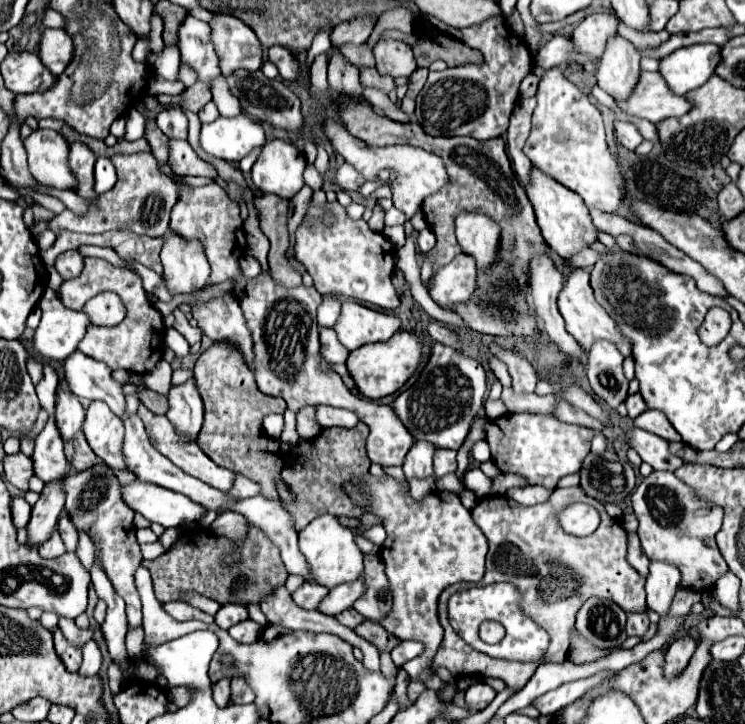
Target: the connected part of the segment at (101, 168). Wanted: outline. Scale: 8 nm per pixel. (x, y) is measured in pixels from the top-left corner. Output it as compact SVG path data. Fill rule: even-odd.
M98 158L96 160L96 168L94 168L94 192L102 194L108 192L110 188L114 188L116 182L116 170L112 166L112 162L108 158Z

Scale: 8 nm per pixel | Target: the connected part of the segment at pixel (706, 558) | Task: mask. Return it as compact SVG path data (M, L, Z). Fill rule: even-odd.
M652 472L632 492L632 508L638 518L638 538L642 550L650 560L670 560L682 572L682 584L712 592L714 580L728 570L716 546L716 532L722 526L722 510L714 508L694 496L690 488L682 486L672 472Z

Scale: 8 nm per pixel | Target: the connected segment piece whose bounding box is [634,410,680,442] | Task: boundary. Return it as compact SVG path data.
M646 410L642 416L638 416L634 420L634 426L642 428L650 434L656 434L656 436L668 440L668 442L680 442L678 432L674 432L674 426L658 410Z

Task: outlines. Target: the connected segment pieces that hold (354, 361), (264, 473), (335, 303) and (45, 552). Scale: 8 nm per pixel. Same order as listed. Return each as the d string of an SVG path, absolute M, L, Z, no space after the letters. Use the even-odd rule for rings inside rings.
M400 330L382 344L372 344L372 346L366 344L366 348L354 350L346 366L356 382L358 392L370 400L380 400L384 396L398 392L406 384L406 380L418 370L420 362L422 362L422 340L412 332Z
M212 344L196 362L194 366L194 380L200 392L200 398L204 402L204 424L198 434L198 446L202 452L218 466L228 468L232 472L240 472L252 482L262 486L262 496L274 502L280 502L288 514L292 516L294 530L300 532L306 524L310 524L316 516L320 514L334 514L334 516L348 516L348 518L360 518L362 514L368 512L366 506L358 506L350 494L344 490L346 484L350 484L354 478L368 476L370 460L366 456L366 438L368 438L368 428L366 424L358 424L356 428L324 428L316 438L298 442L298 444L286 444L282 440L272 440L270 436L264 434L262 430L262 418L268 414L268 406L276 406L280 398L262 394L256 386L254 374L246 370L246 364L242 364L242 356L230 348L230 344ZM278 482L282 482L288 492L292 494L292 500L282 500L278 494Z
M326 296L318 308L318 326L334 328L340 318L340 300L334 296Z
M58 530L54 532L54 536L42 548L38 548L38 552L40 552L42 558L58 558L58 556L62 556L66 552L66 546L64 546Z

